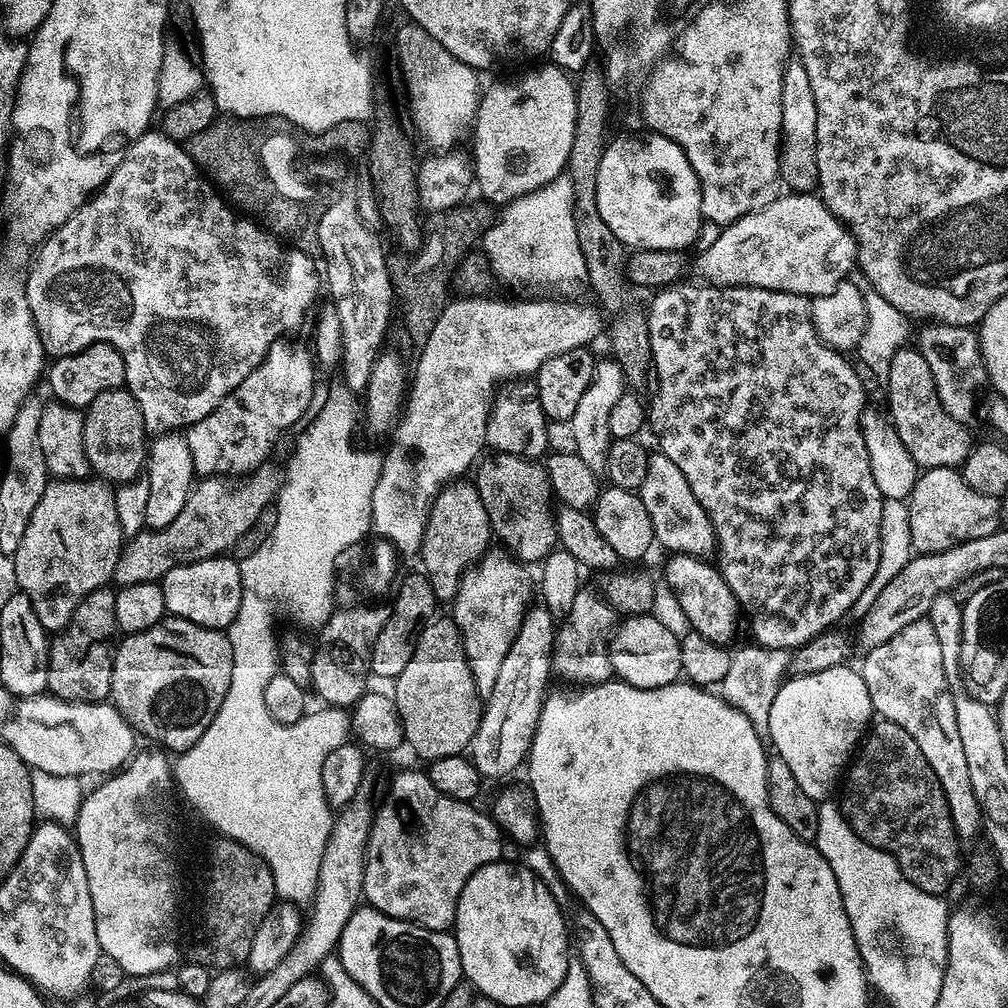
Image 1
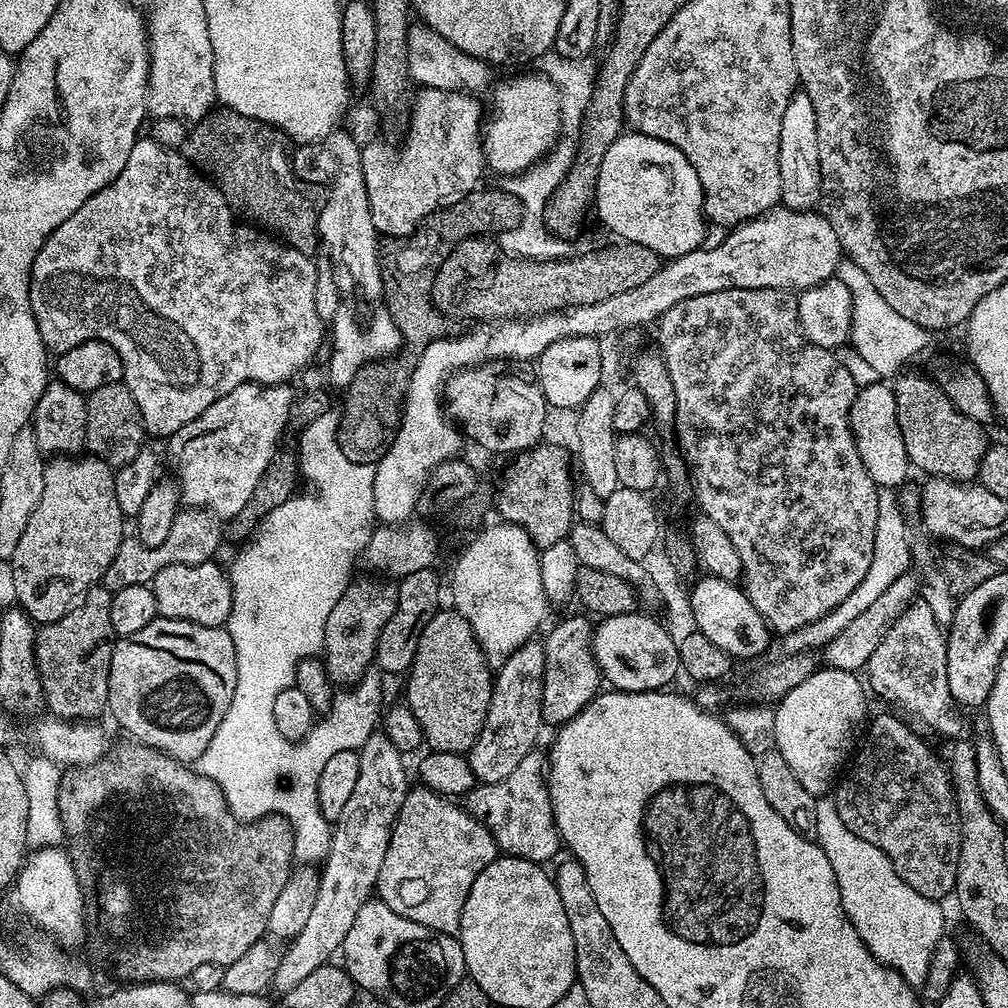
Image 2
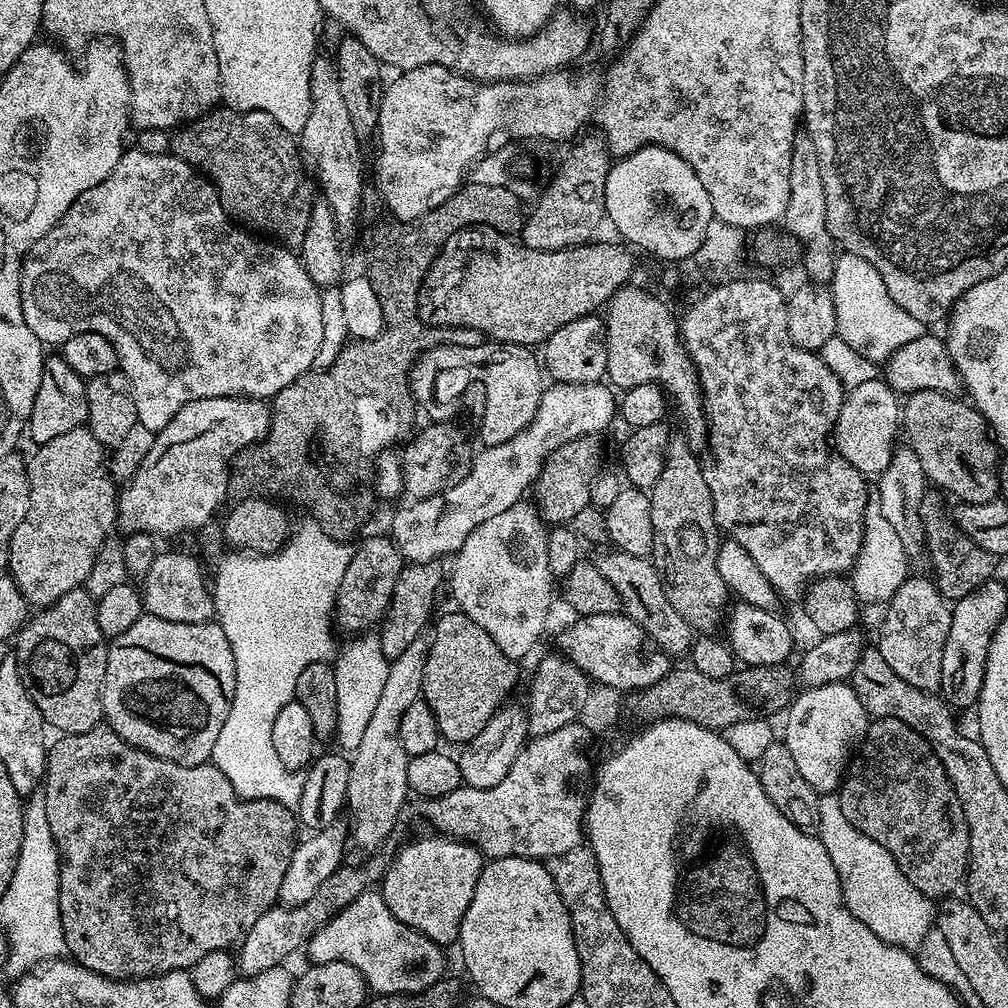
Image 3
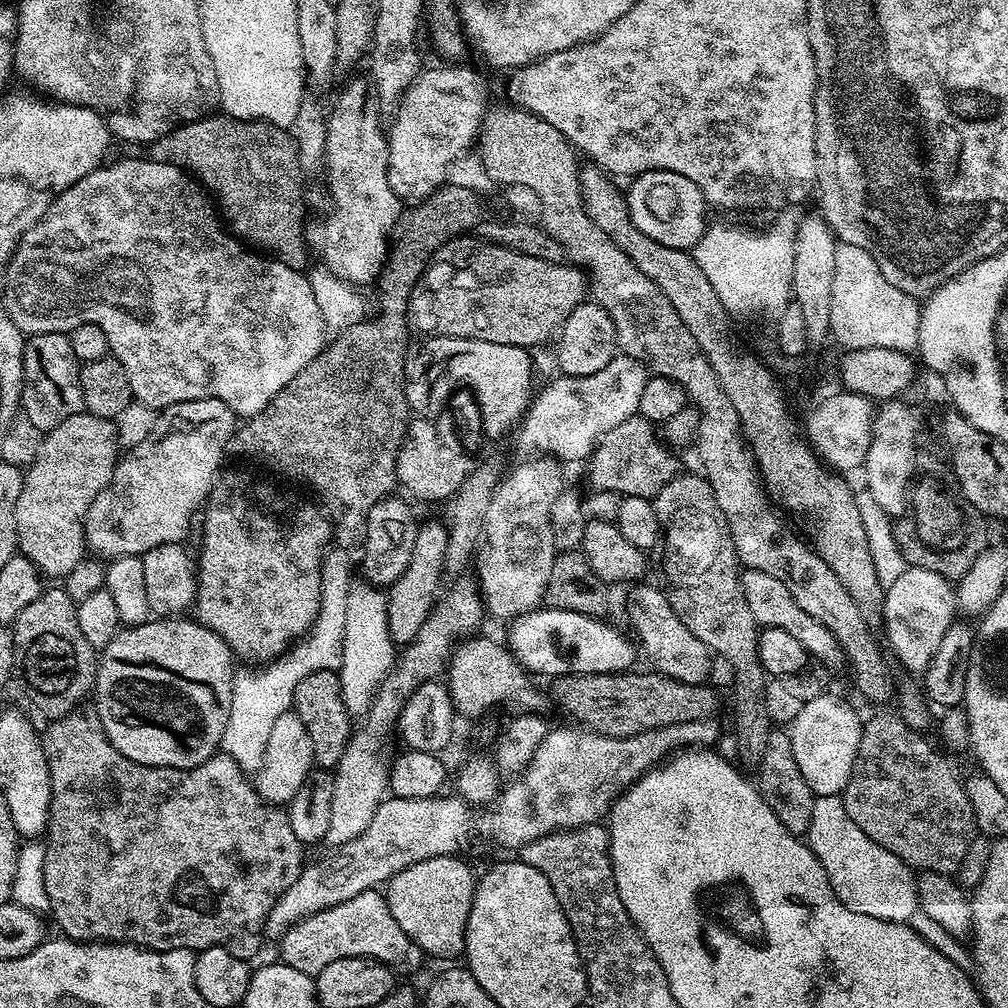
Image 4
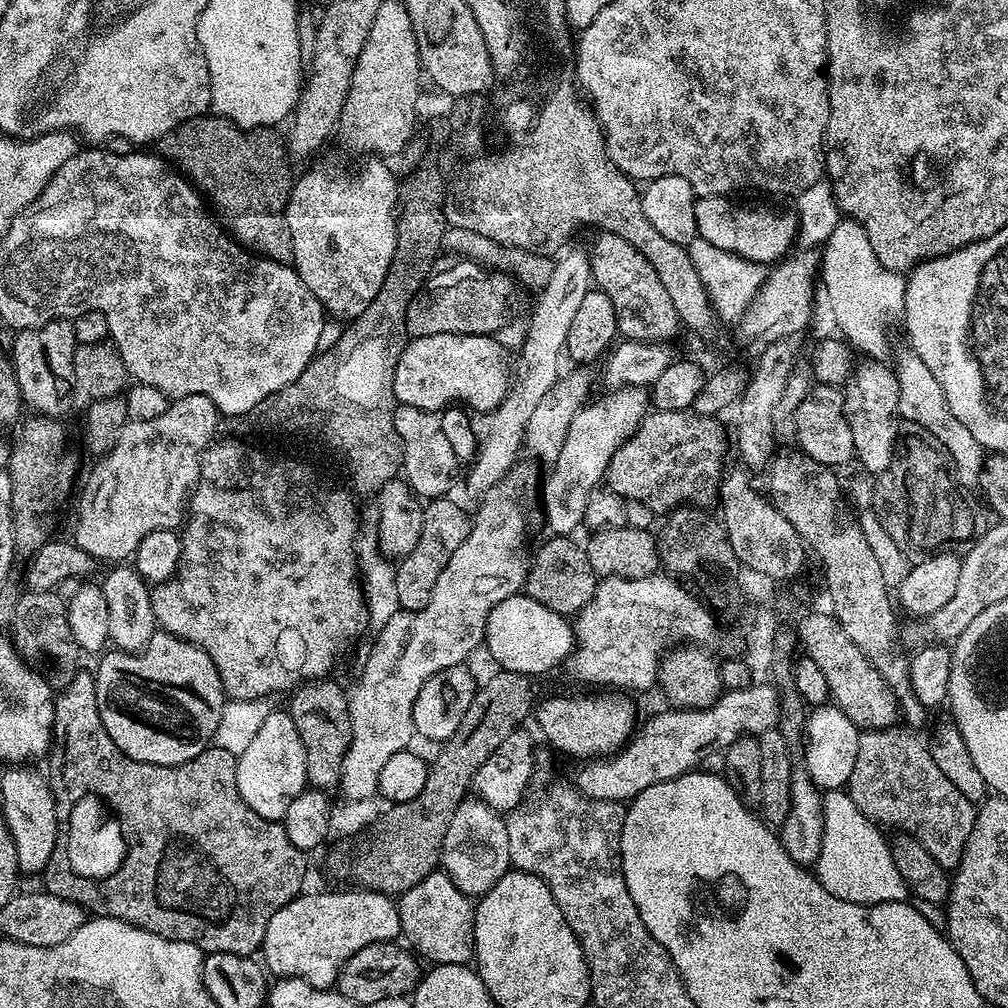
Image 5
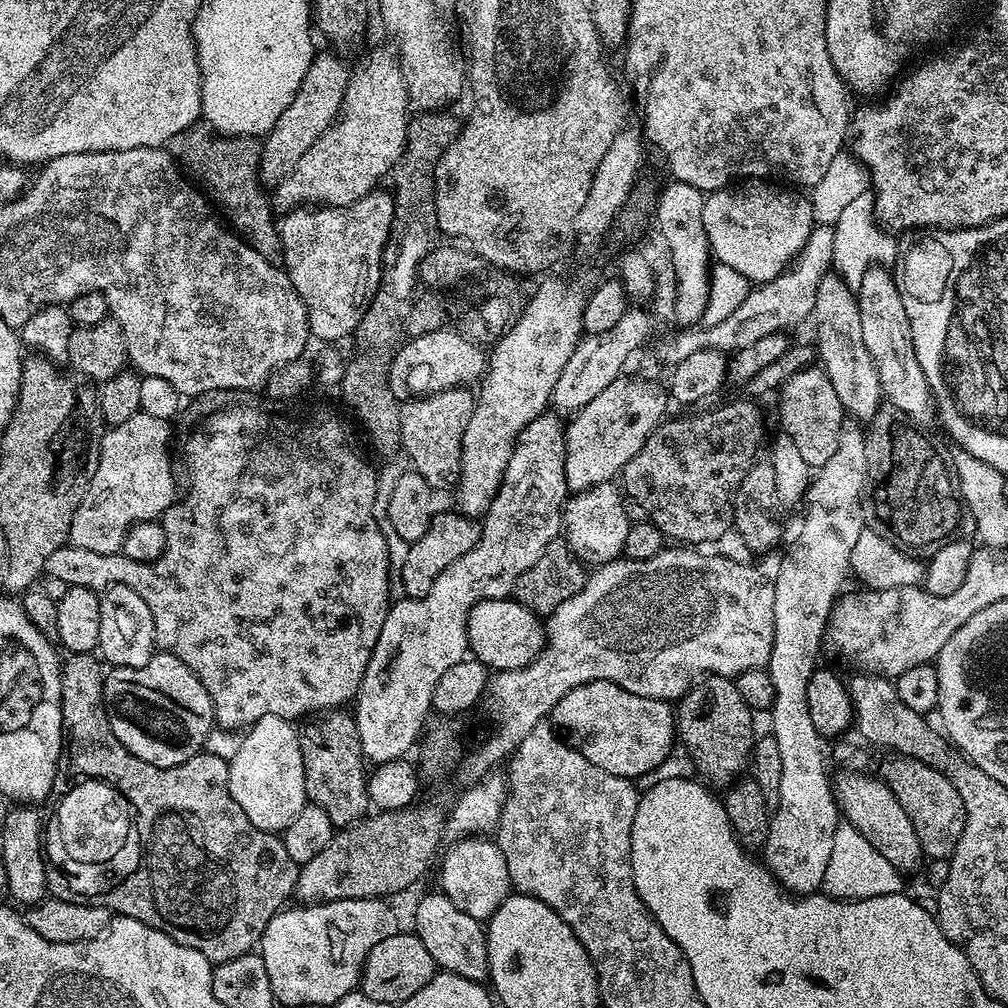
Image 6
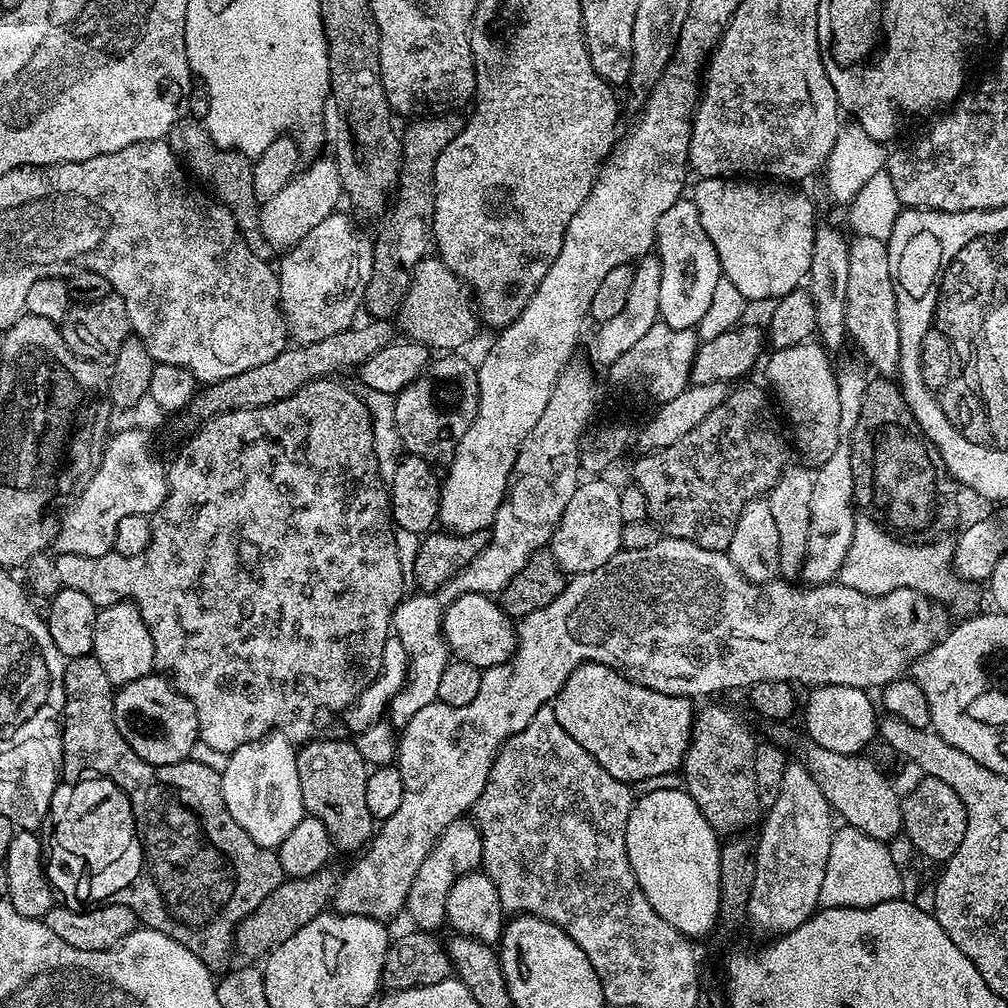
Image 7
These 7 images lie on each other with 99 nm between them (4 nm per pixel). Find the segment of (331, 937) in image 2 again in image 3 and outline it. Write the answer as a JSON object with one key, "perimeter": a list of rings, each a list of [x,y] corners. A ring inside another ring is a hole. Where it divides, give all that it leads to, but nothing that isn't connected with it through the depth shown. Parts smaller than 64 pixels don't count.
{"perimeter":[[[432,628],[424,629],[413,642],[410,642],[410,647],[405,653],[389,663],[388,678],[384,683],[378,706],[367,723],[362,742],[351,753],[346,812],[347,815],[352,815],[351,843],[356,843],[360,848],[376,848],[391,834],[392,827],[404,808],[404,799],[410,796],[406,778],[408,755],[402,746],[400,727],[402,714],[406,714],[406,710],[410,710],[410,706],[414,706],[414,702],[421,697],[424,668],[434,634]]]}

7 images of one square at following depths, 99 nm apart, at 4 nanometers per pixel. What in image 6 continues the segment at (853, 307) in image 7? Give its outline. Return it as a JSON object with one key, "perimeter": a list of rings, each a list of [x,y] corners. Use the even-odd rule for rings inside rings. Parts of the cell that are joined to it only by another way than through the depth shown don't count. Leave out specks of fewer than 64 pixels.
{"perimeter":[[[884,266],[868,268],[854,295],[862,318],[862,342],[866,342],[866,350],[870,350],[870,358],[878,370],[883,399],[902,410],[902,414],[909,416],[915,424],[935,425],[938,420],[936,405],[926,376],[922,374],[922,366],[918,366],[918,358],[914,354],[910,318],[906,318],[906,306],[902,306],[902,294],[896,285],[895,275]]]}

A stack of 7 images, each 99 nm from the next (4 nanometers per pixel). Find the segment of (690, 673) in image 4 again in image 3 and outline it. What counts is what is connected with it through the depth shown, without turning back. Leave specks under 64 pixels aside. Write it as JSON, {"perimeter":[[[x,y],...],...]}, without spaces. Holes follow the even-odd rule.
{"perimeter":[[[611,546],[593,552],[596,553],[591,553],[592,564],[598,566],[598,570],[602,570],[602,574],[606,574],[610,582],[614,582],[614,590],[618,590],[623,615],[630,617],[646,635],[651,636],[652,641],[668,657],[687,657],[694,639],[694,629],[684,621],[682,614],[678,614],[678,610],[674,610],[674,606],[670,606],[670,598],[664,589],[664,580],[651,559],[626,554]]]}

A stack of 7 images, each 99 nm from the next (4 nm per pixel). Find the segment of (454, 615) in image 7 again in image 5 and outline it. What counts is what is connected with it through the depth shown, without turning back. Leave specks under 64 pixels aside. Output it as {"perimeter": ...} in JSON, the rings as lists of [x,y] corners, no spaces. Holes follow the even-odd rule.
{"perimeter":[[[517,594],[488,611],[483,647],[488,648],[494,665],[501,669],[538,678],[559,664],[561,667],[572,655],[574,628],[569,617],[542,606],[542,602],[534,602],[527,594]]]}

